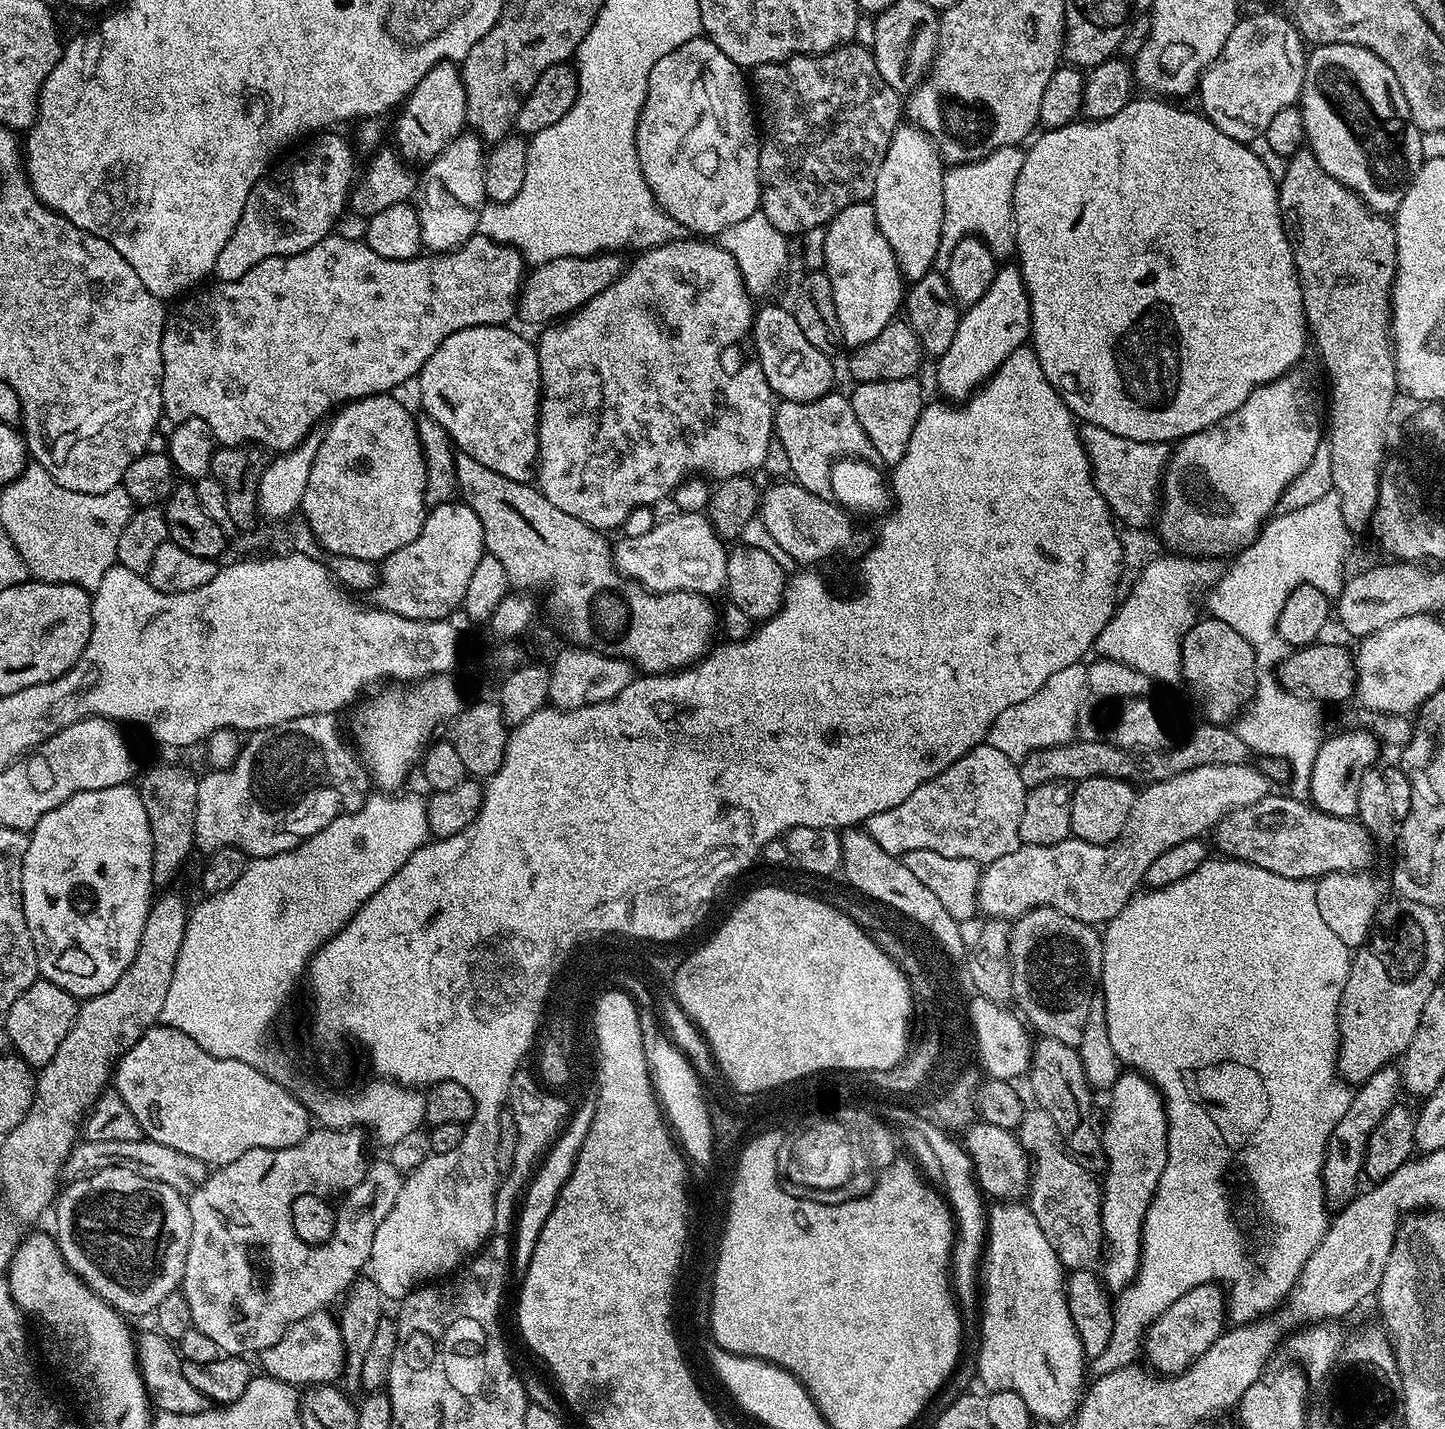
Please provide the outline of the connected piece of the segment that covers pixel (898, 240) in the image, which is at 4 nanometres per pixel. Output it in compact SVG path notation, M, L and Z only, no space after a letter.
M911 122L901 123L892 135L886 158L882 158L870 203L905 281L922 278L936 263L942 238L945 171L945 161L940 159L932 138Z

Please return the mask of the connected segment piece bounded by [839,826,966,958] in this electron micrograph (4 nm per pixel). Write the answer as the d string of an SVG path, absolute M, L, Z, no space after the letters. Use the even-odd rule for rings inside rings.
M853 826L843 829L839 833L842 846L842 858L844 859L842 867L842 876L845 876L847 883L863 896L868 896L870 900L884 904L887 908L892 908L903 919L919 925L927 935L932 935L937 945L942 949L943 955L963 957L966 952L966 940L960 933L962 928L961 921L955 920L938 902L936 895L922 886L910 870L906 870L903 859L898 856L891 856L863 827ZM944 947L944 948L943 948Z

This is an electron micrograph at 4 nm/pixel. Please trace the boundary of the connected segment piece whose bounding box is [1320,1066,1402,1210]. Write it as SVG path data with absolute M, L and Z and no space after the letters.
M1396 1066L1378 1070L1378 1074L1370 1074L1370 1078L1366 1078L1366 1082L1353 1091L1350 1107L1346 1109L1346 1114L1342 1114L1338 1126L1334 1126L1330 1134L1328 1152L1324 1156L1324 1165L1320 1171L1324 1183L1324 1199L1333 1209L1344 1208L1357 1196L1370 1134L1374 1126L1378 1126L1378 1122L1386 1118L1388 1111L1397 1104L1401 1096L1400 1069Z

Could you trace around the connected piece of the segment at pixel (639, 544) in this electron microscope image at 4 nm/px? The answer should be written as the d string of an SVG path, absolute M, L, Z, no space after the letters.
M677 511L676 516L640 532L637 536L624 536L614 544L616 567L630 580L635 580L649 592L698 592L702 596L711 597L712 592L721 591L725 587L726 564L729 549L725 541L716 535L714 526L704 512Z

